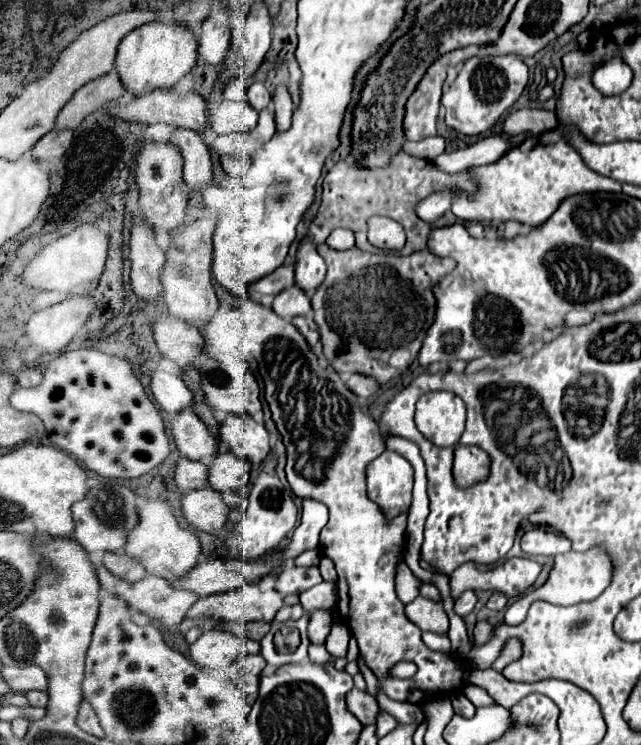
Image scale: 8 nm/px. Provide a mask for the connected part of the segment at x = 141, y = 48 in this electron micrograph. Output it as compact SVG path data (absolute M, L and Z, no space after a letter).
M151 22L141 28L129 32L117 50L115 70L125 84L125 90L133 96L143 96L145 92L153 92L157 88L173 88L193 66L197 60L197 42L187 28L177 24Z

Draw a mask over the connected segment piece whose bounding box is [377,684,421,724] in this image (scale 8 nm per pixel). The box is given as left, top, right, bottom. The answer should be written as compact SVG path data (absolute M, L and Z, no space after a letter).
M381 684L377 688L377 702L383 710L387 710L391 716L395 716L401 724L419 724L421 722L421 712L419 712L419 706L413 706L413 704L403 704L403 702L395 702L395 700L389 700L385 696L385 692L381 692Z

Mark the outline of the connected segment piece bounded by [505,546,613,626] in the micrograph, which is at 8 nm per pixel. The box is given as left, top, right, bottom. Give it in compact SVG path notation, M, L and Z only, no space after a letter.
M593 546L591 550L587 550L583 554L567 552L561 556L555 556L555 564L549 572L547 582L527 594L523 594L519 600L515 600L505 612L505 624L511 624L511 626L521 624L527 616L529 606L535 600L545 600L545 602L557 604L557 606L571 606L571 604L579 604L579 602L589 602L589 600L597 598L611 584L611 576L613 576L613 562L603 546Z

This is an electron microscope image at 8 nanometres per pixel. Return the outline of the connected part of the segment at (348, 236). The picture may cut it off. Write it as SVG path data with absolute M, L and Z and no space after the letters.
M335 228L329 238L327 244L335 250L349 250L355 246L355 234L353 232L345 232L345 228Z

